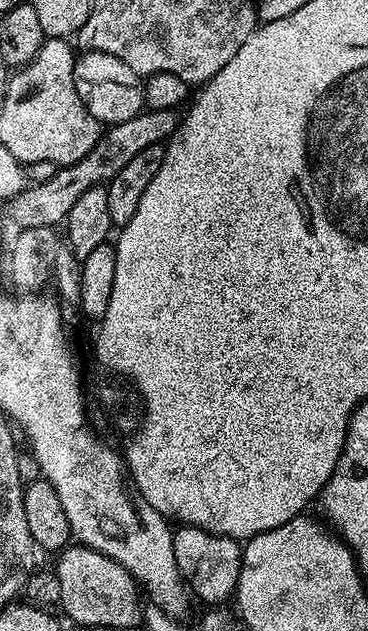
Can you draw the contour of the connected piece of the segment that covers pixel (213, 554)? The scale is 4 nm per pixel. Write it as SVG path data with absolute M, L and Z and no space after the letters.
M181 525L174 532L173 546L175 547L175 563L179 567L184 584L191 590L192 596L201 601L206 601L206 606L217 607L234 596L241 574L241 555L243 552L242 542L234 541L231 537L220 537L214 533L208 533L194 525Z

